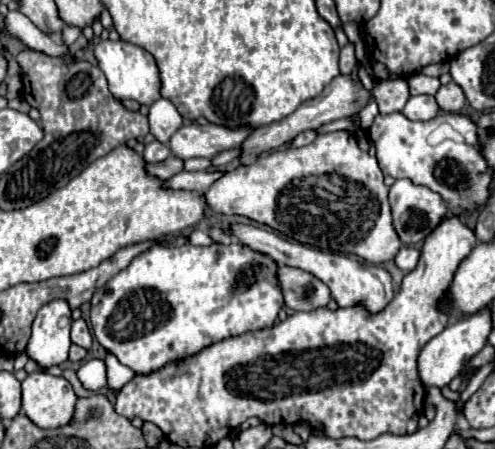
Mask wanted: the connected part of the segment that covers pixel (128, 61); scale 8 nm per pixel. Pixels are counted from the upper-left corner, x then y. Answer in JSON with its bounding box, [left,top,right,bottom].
[94,41,160,105]

